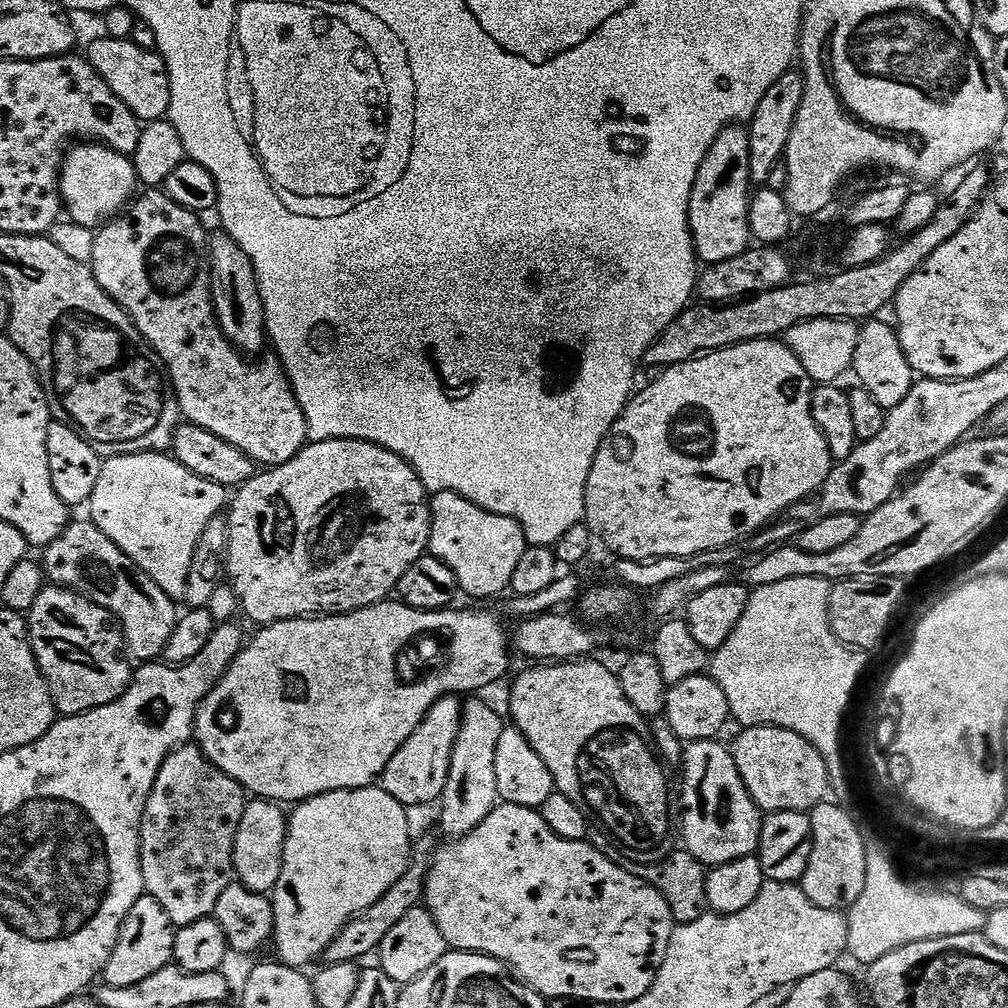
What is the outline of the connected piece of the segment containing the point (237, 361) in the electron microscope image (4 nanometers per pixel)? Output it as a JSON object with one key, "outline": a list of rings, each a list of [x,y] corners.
{"outline":[[[148,190],[145,192],[148,193],[140,201],[137,199],[127,211],[117,215],[115,219],[103,225],[95,233],[95,236],[97,236],[96,241],[92,244],[90,267],[96,276],[98,286],[102,286],[102,290],[111,300],[118,302],[124,307],[124,311],[132,317],[132,323],[135,324],[136,329],[141,332],[145,340],[151,344],[157,356],[160,357],[166,369],[166,375],[171,383],[172,391],[175,392],[176,400],[180,403],[180,411],[183,419],[187,423],[197,424],[202,430],[210,430],[210,434],[218,434],[218,438],[230,442],[230,446],[238,446],[238,450],[246,453],[251,460],[255,460],[257,465],[275,466],[290,462],[290,458],[294,458],[300,453],[304,449],[304,445],[309,443],[309,439],[308,423],[304,417],[304,411],[298,402],[295,392],[292,391],[292,383],[288,380],[288,373],[285,372],[284,365],[272,354],[268,354],[269,356],[265,355],[263,357],[265,360],[261,364],[248,365],[244,361],[247,359],[232,347],[232,343],[226,339],[224,331],[220,329],[220,323],[216,321],[216,312],[212,309],[212,278],[210,275],[210,261],[208,259],[210,237],[204,233],[204,228],[200,225],[201,217],[197,213],[178,206],[178,202],[174,202],[162,190]]]}

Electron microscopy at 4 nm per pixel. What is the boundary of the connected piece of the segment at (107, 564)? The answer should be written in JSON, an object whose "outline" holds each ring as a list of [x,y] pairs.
{"outline":[[[87,519],[69,523],[61,536],[48,547],[43,549],[42,567],[45,577],[57,588],[71,588],[80,596],[87,596],[92,603],[105,608],[110,615],[115,616],[120,630],[124,634],[124,642],[129,653],[137,656],[137,661],[152,662],[163,657],[166,642],[170,642],[170,634],[174,634],[174,626],[178,619],[176,612],[177,601],[167,596],[160,587],[150,579],[146,573],[136,567],[136,563],[126,555],[98,526]]]}

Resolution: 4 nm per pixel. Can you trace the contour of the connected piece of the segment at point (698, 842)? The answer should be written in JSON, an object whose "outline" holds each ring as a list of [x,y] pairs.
{"outline":[[[719,739],[698,740],[689,743],[683,749],[682,767],[684,766],[684,844],[683,847],[694,858],[706,866],[715,866],[734,862],[738,858],[753,855],[760,847],[760,826],[762,813],[746,790],[738,774],[731,751],[720,745]]]}

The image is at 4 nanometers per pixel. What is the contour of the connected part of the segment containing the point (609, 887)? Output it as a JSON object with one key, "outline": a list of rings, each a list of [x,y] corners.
{"outline":[[[503,802],[497,803],[496,808],[486,818],[486,822],[482,822],[473,830],[468,837],[464,837],[460,841],[448,842],[448,845],[441,850],[437,856],[433,855],[428,867],[428,875],[424,878],[424,900],[426,901],[426,907],[428,913],[434,918],[434,922],[438,926],[438,930],[442,930],[442,938],[446,938],[449,949],[458,952],[481,952],[483,956],[493,956],[496,960],[502,961],[507,964],[509,969],[523,983],[528,987],[533,988],[539,996],[547,998],[549,1001],[554,1000],[589,1000],[590,1002],[602,1002],[605,1006],[612,1006],[612,1004],[620,1004],[620,1006],[626,1006],[630,1002],[634,1002],[638,998],[642,998],[642,994],[646,994],[646,990],[650,990],[650,986],[654,982],[654,978],[658,974],[658,970],[662,966],[662,958],[666,958],[666,946],[670,946],[670,938],[672,937],[672,929],[674,927],[674,921],[670,914],[670,906],[666,902],[666,898],[660,892],[659,887],[655,883],[647,884],[644,880],[639,880],[636,876],[631,876],[624,868],[619,868],[614,861],[608,856],[603,856],[594,845],[588,844],[587,839],[583,840],[567,840],[562,838],[558,834],[554,834],[554,830],[550,830],[550,826],[546,826],[546,822],[540,817],[539,811],[534,808],[527,808],[526,806],[514,806],[513,804],[505,804]]]}

